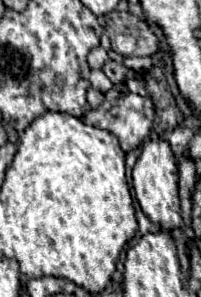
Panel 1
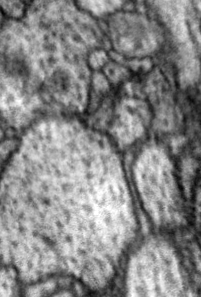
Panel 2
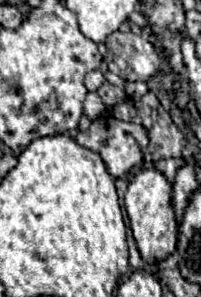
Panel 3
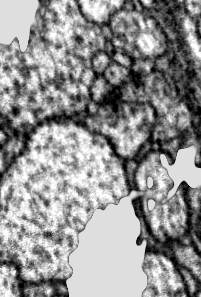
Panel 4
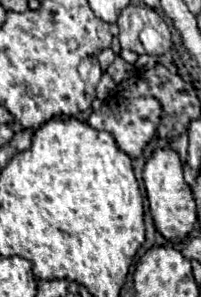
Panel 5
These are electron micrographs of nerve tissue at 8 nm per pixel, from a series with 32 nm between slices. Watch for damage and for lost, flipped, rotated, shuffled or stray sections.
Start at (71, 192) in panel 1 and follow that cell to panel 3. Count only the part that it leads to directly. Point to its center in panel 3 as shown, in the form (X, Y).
(57, 226)

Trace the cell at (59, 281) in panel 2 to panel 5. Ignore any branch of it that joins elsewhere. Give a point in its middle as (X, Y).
(50, 291)

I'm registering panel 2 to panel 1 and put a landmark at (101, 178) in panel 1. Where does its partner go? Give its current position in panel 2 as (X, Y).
(100, 181)

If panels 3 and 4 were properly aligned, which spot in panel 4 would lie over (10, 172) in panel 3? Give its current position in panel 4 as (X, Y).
(16, 156)

